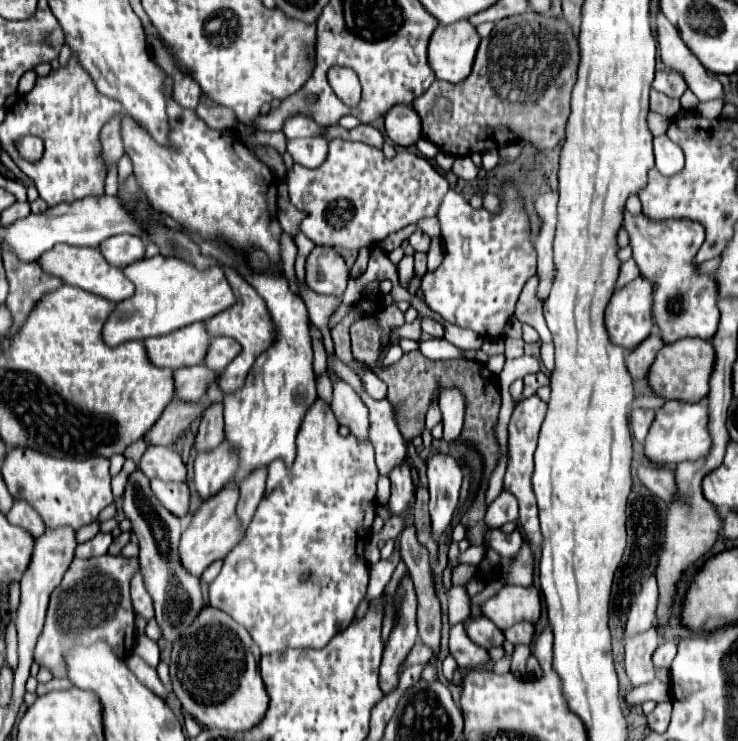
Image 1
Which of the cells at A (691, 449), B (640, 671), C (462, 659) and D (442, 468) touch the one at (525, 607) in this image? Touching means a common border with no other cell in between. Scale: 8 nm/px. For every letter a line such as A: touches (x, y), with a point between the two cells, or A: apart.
A: apart
B: apart
C: apart
D: apart

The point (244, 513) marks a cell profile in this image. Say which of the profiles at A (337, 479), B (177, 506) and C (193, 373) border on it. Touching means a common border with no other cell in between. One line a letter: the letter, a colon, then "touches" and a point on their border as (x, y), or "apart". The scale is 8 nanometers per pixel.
A: touches (260, 500)
B: apart
C: apart

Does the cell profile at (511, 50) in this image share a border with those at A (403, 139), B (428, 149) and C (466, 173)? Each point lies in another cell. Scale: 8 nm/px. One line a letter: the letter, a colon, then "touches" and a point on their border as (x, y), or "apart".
A: touches (419, 118)
B: touches (431, 142)
C: touches (462, 155)

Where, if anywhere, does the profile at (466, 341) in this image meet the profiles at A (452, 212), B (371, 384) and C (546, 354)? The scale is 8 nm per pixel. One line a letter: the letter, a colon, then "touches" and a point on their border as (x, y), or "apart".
A: touches (462, 327)
B: apart
C: apart

